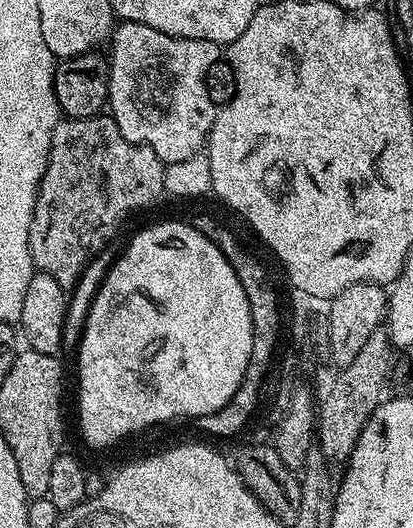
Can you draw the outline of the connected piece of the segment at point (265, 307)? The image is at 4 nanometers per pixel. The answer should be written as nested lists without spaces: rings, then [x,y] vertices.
[[[198,215],[193,216],[192,222],[195,229],[204,233],[204,237],[208,237],[208,241],[215,243],[220,249],[220,253],[224,253],[224,257],[228,261],[228,265],[232,265],[236,277],[240,277],[240,285],[244,285],[244,297],[248,297],[248,309],[252,317],[252,333],[254,334],[252,353],[248,361],[248,369],[240,381],[240,389],[236,389],[236,393],[232,393],[228,405],[224,405],[216,413],[208,413],[197,420],[198,427],[204,434],[215,435],[218,439],[234,439],[242,435],[238,427],[241,427],[241,423],[246,419],[250,409],[259,410],[260,406],[255,402],[254,395],[257,394],[259,376],[267,376],[263,368],[266,367],[268,354],[272,354],[270,352],[271,343],[274,343],[274,340],[283,334],[282,311],[278,308],[278,295],[274,292],[273,285],[270,284],[270,275],[262,268],[261,261],[220,220],[213,219],[210,215]]]

